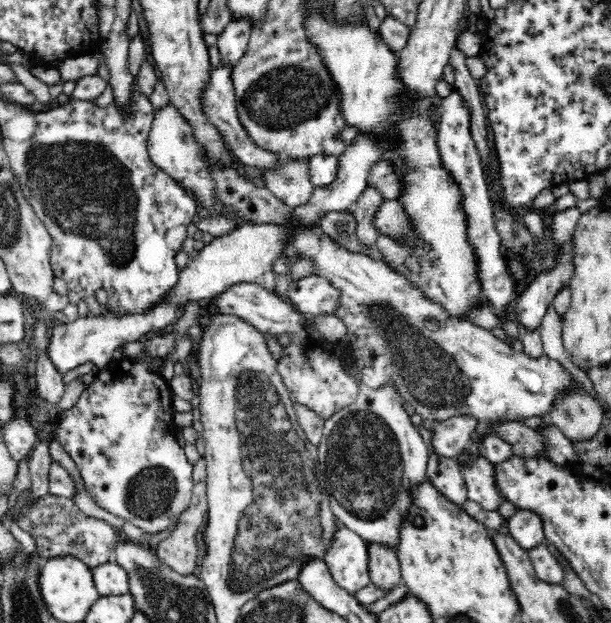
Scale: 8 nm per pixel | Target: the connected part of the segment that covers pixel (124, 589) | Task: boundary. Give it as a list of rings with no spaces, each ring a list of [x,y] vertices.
[[[117,561],[105,562],[92,568],[93,581],[100,596],[130,594],[127,570]]]

